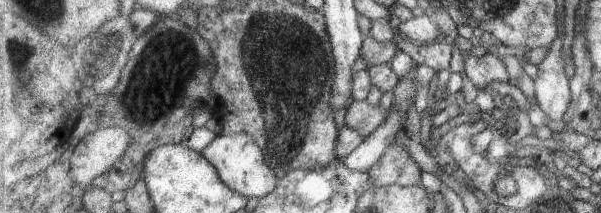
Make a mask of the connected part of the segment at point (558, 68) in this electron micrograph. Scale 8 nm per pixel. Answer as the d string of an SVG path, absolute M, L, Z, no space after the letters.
M561 38L555 39L547 49L543 61L537 65L538 73L534 81L534 97L540 109L553 121L564 121L573 93L569 87L569 77L565 72L565 55L561 53Z

